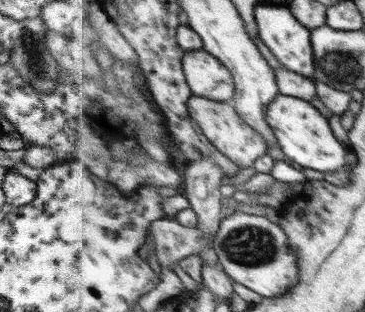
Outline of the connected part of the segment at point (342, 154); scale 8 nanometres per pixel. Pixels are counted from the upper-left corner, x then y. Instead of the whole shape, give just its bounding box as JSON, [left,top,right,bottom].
[266,94,348,173]

